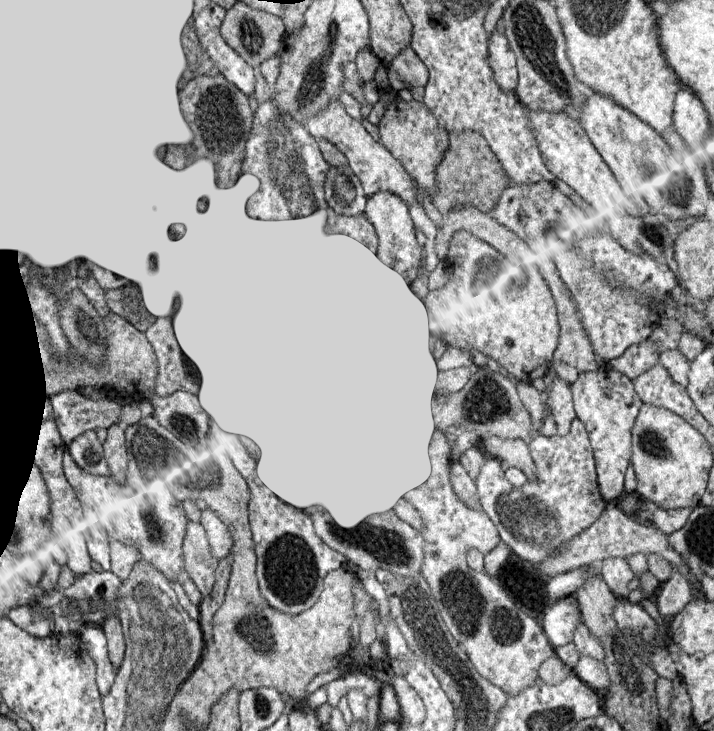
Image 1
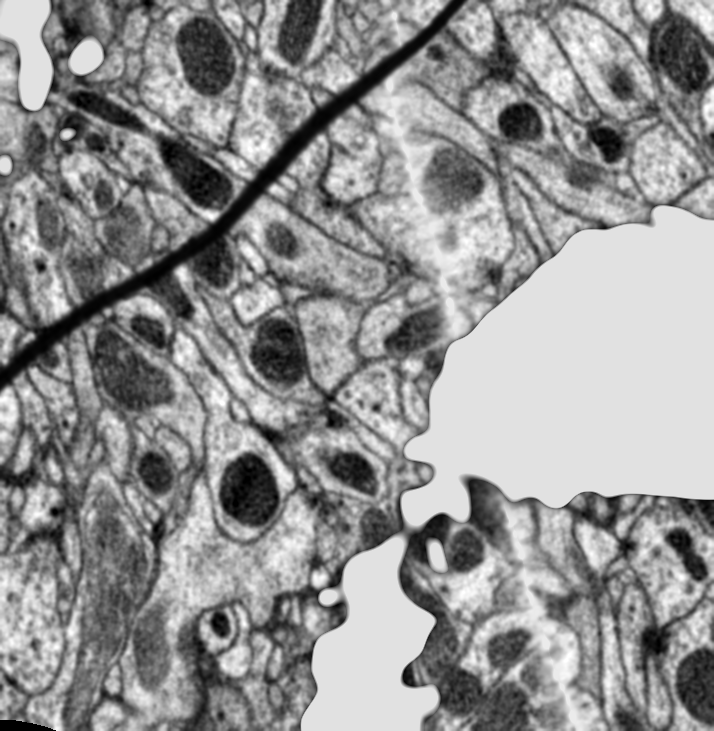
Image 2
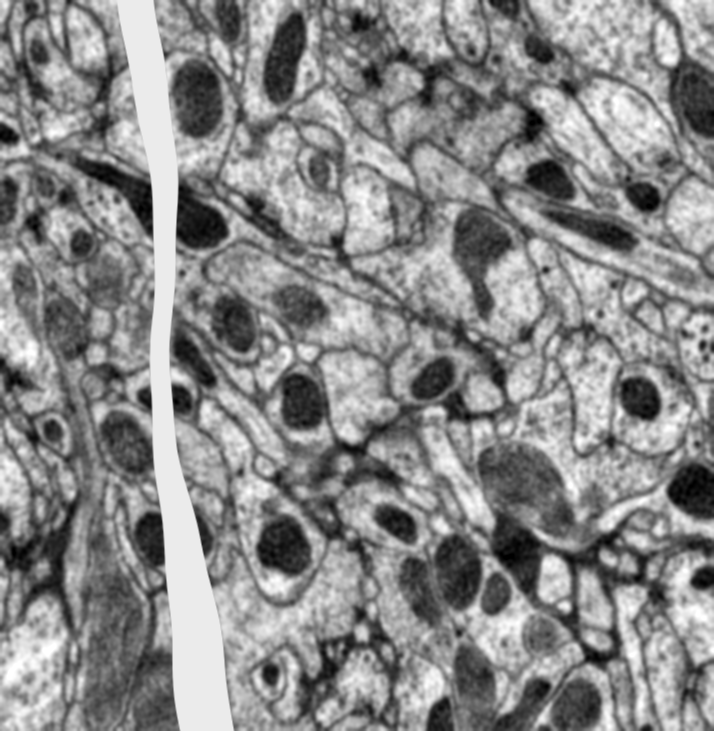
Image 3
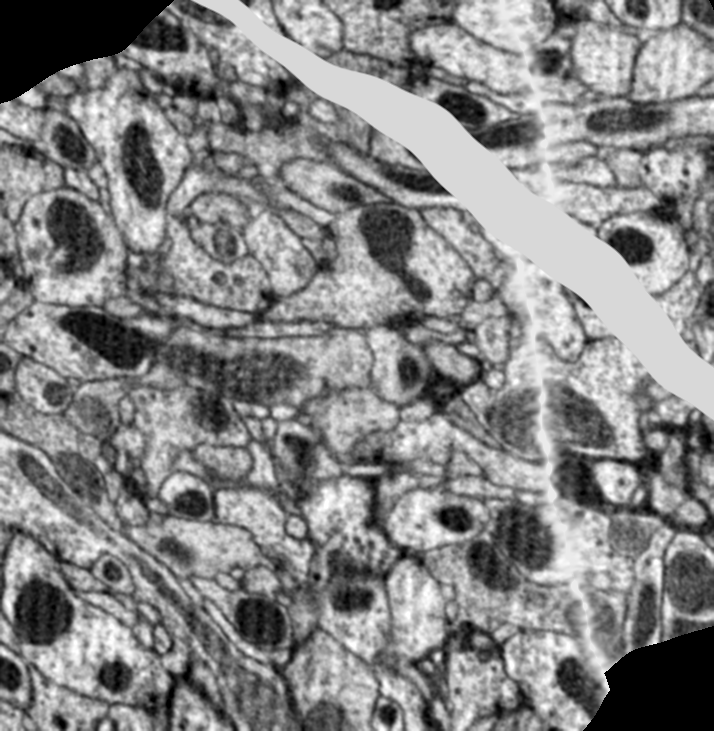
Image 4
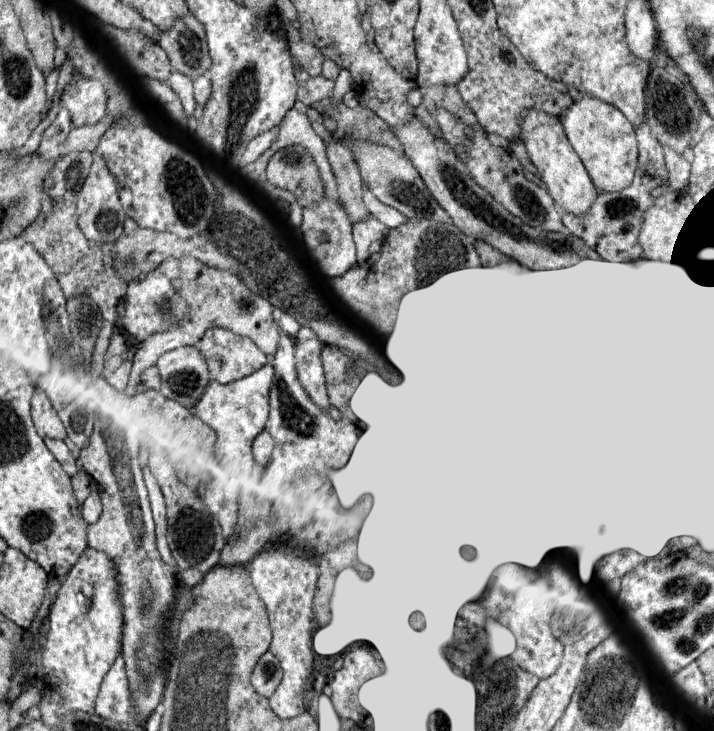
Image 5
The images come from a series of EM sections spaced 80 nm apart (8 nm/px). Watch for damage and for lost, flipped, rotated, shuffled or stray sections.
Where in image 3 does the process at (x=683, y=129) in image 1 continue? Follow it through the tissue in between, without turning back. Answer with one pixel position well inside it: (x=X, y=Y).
(x=667, y=44)

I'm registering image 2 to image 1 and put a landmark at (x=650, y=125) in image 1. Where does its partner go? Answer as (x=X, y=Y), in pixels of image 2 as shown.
(x=607, y=14)

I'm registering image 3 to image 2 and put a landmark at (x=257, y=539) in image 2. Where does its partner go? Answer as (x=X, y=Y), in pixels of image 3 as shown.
(x=295, y=591)

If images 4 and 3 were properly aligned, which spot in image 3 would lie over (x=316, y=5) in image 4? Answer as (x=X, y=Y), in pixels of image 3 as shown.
(x=480, y=21)

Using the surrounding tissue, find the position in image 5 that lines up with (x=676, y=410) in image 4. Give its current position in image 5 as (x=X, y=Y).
(x=608, y=564)

